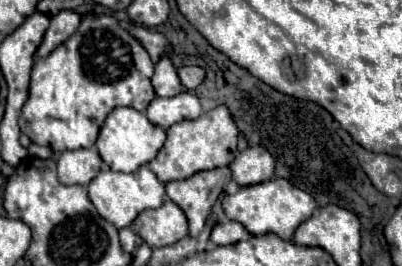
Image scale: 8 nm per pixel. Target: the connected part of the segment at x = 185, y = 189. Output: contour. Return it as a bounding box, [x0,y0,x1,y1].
[165,166,231,236]

